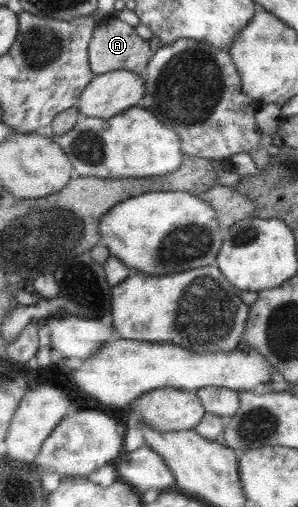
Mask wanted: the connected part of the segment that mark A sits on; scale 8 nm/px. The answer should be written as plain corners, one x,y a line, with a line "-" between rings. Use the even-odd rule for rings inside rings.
119,19
100,22
93,31
87,50
90,68
95,76
121,69
140,74
154,54
149,48
149,40
138,37
134,27

